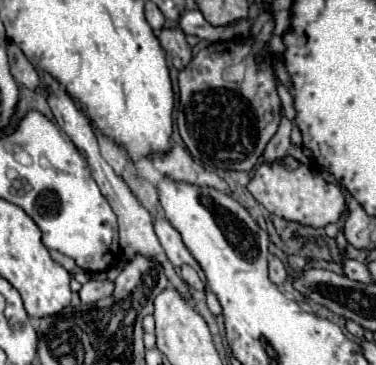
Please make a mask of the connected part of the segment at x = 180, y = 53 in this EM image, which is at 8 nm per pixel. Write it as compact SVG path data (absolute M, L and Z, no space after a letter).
M166 28L160 32L158 36L160 46L166 52L168 62L176 68L176 70L184 70L188 66L188 62L192 60L192 50L182 34L182 30L178 28Z

